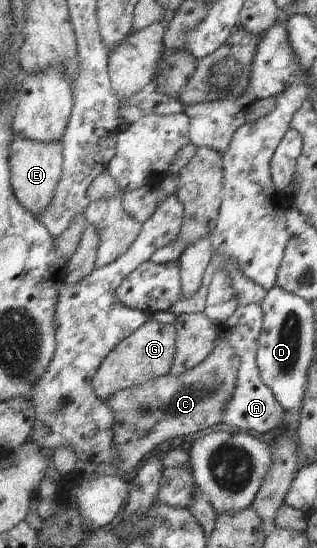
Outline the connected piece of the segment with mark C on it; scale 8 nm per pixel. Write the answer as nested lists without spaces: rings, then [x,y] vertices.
[[[217,339],[211,355],[188,372],[155,378],[105,400],[117,414],[114,426],[117,458],[112,464],[129,479],[140,460],[162,442],[186,438],[223,422],[228,402],[235,394],[240,365],[235,348],[226,339]]]

